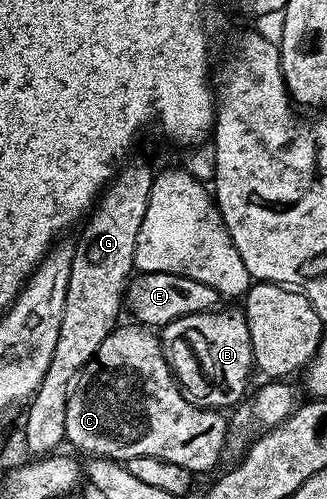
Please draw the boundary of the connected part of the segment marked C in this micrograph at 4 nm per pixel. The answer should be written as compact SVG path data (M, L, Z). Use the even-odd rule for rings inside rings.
M118 326L114 328L113 333L107 338L103 338L103 342L99 346L99 350L90 358L83 366L83 370L73 381L69 389L69 397L67 398L67 414L65 415L65 440L73 443L81 452L86 452L86 457L100 458L103 460L120 460L126 462L131 458L139 458L140 455L147 455L153 459L166 460L167 462L175 462L175 466L183 466L188 472L200 474L200 472L209 472L221 460L221 452L226 451L226 440L228 438L229 421L224 411L202 406L193 403L188 395L186 397L181 393L179 385L173 381L173 372L169 369L169 364L165 361L165 352L162 341L156 340L154 333L145 326L133 326L137 328L124 328Z

